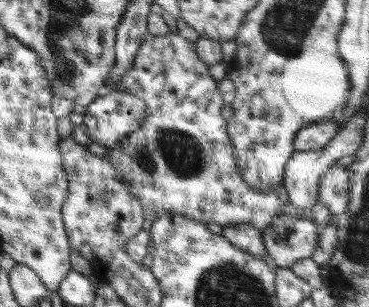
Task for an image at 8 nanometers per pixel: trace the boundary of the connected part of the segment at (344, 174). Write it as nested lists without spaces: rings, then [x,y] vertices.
[[[335,164],[325,174],[319,183],[318,201],[335,215],[345,212],[349,204],[348,178],[350,170],[346,166]]]

